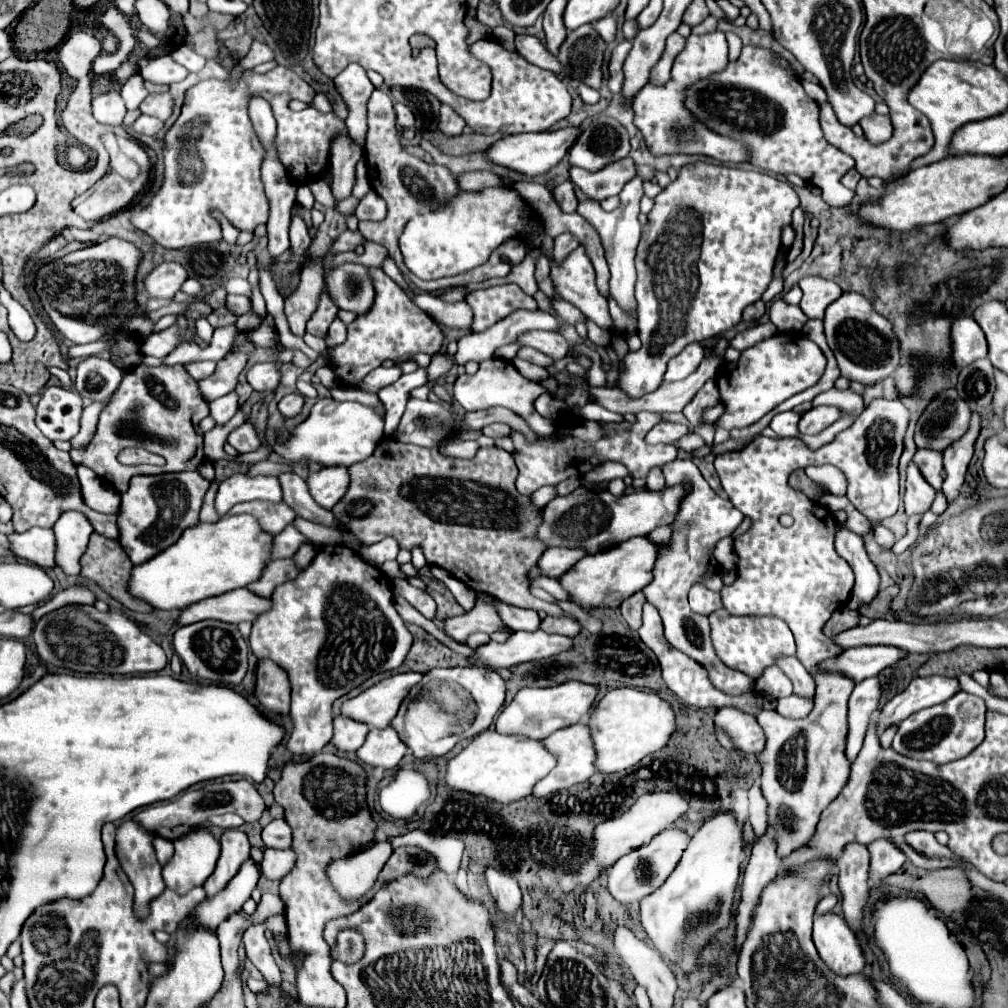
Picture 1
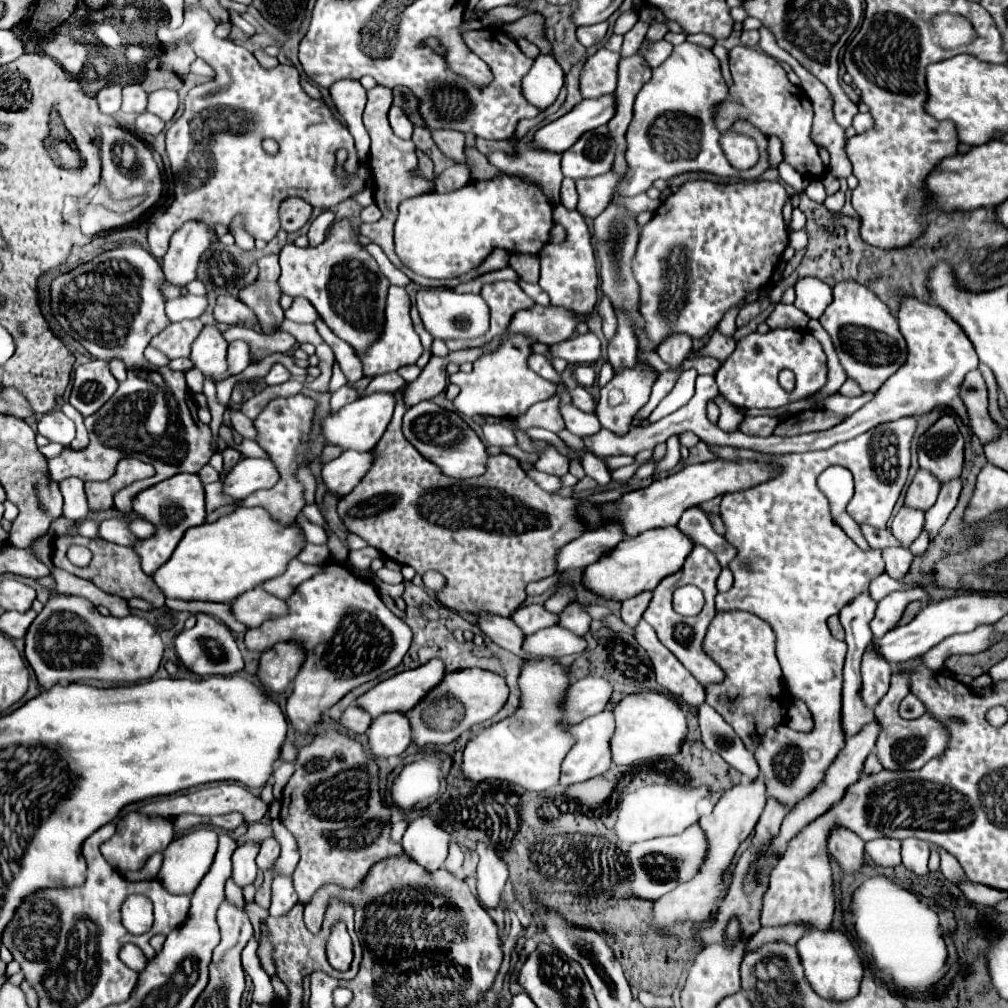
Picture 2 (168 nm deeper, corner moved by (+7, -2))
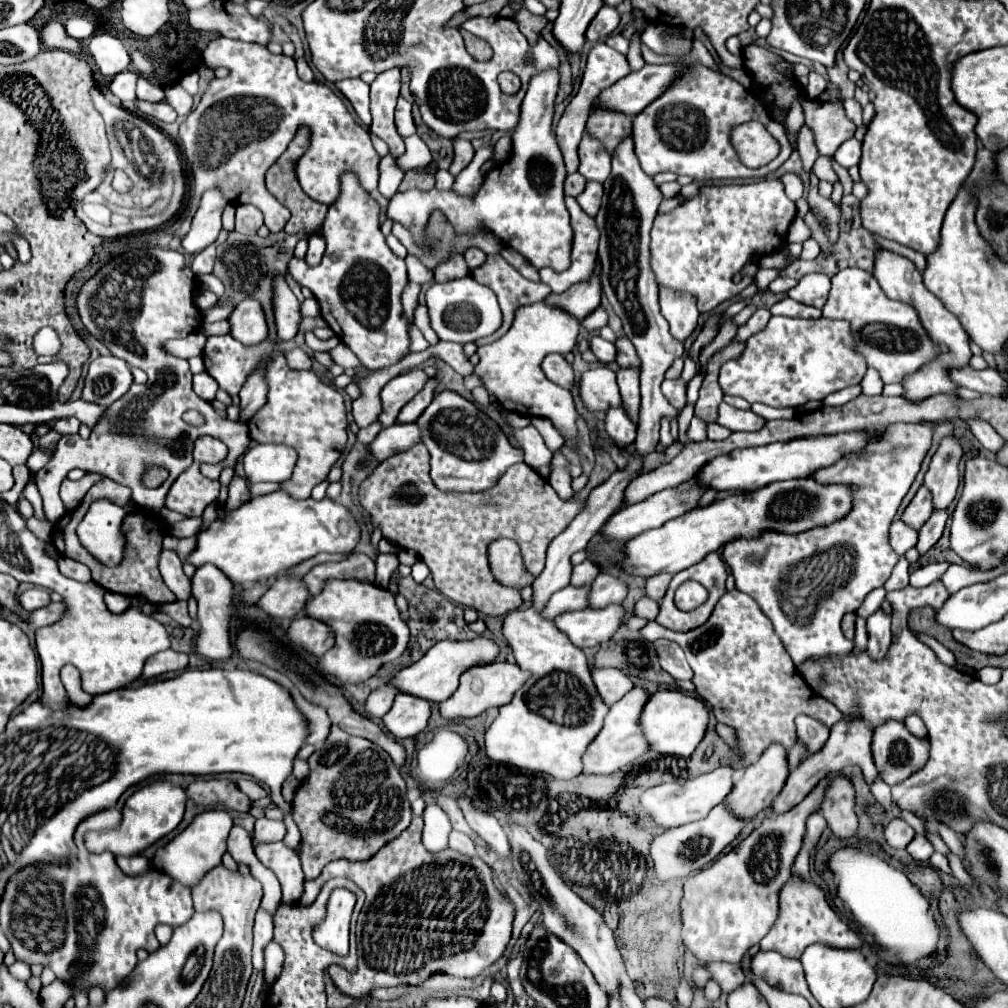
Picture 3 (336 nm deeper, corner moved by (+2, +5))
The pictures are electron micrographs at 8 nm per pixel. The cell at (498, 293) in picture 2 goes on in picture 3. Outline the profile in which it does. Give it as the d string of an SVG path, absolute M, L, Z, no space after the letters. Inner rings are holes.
M488 255L486 263L480 265L480 267L476 267L474 271L470 271L470 275L472 275L478 283L490 287L490 289L496 293L496 297L498 297L498 301L500 301L502 315L504 315L502 327L500 327L498 331L494 331L492 335L484 337L484 339L478 339L476 345L488 345L488 343L494 343L496 339L500 339L500 337L510 329L510 325L512 325L512 321L514 321L514 309L516 309L516 307L522 307L522 305L530 305L530 303L542 301L542 299L546 299L546 297L552 293L544 283L534 283L534 281L524 279L524 277L510 265L510 263L504 261L502 255Z

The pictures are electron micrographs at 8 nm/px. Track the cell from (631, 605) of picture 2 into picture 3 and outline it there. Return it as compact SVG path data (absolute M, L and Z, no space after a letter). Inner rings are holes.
M660 573L660 575L654 575L646 581L646 595L652 597L652 599L662 599L666 595L666 589L672 581L672 575L670 573Z

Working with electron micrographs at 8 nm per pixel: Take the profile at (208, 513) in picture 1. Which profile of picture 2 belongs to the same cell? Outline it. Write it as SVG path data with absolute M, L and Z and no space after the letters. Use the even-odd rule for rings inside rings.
M221 480L213 482L213 484L205 484L205 508L207 508L207 514L211 514L215 508L219 508L223 504L233 504L233 500L223 498Z

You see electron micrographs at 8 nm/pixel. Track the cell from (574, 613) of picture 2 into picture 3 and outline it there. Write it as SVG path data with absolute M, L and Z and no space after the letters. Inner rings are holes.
M600 573L590 591L590 607L604 607L608 603L622 603L628 593L628 583L620 581L614 575Z

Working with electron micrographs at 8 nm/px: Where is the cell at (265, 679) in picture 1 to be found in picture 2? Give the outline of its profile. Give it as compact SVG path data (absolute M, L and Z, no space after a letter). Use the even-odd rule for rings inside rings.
M281 642L279 646L263 652L255 676L265 688L281 694L293 682L301 662L303 650L299 650L295 642Z

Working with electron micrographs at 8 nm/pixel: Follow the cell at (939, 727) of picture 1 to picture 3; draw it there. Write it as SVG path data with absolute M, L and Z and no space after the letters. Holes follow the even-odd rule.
M888 721L878 727L872 737L872 759L878 775L890 787L902 783L928 761L928 739L916 739L908 733L904 723Z

